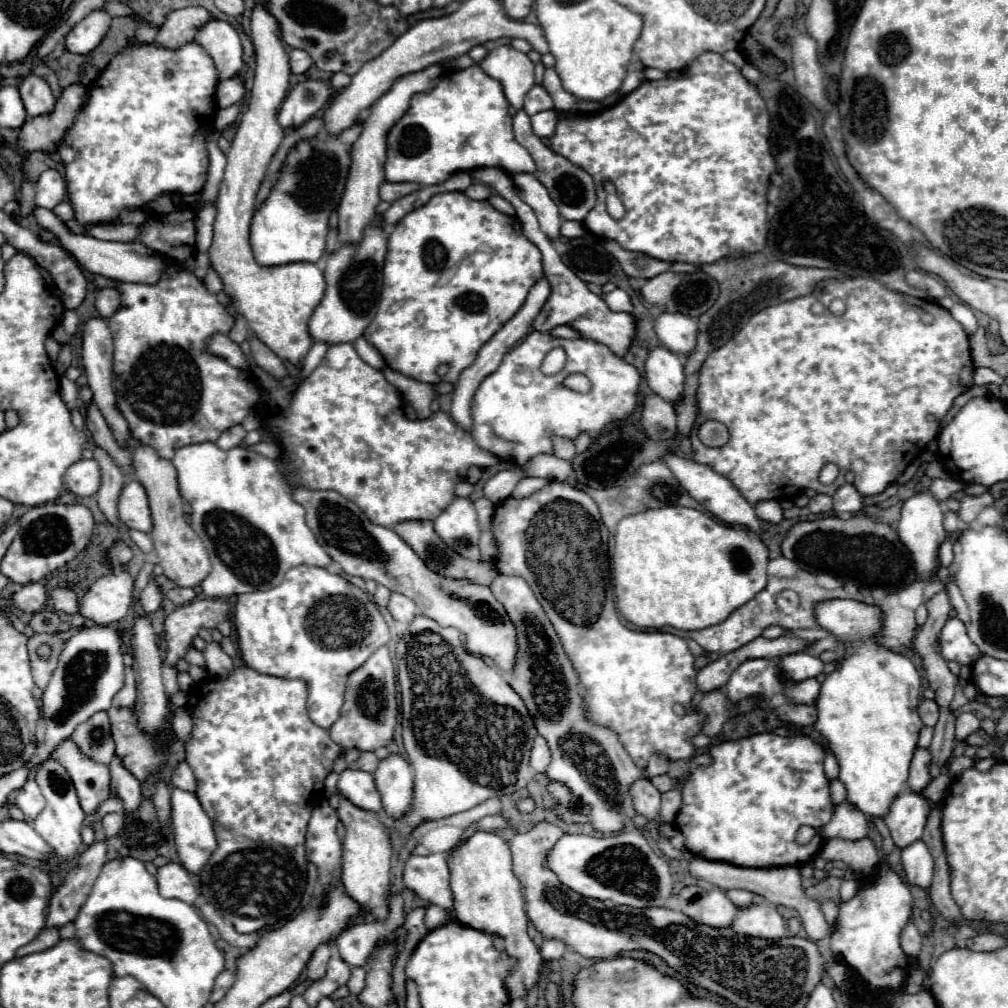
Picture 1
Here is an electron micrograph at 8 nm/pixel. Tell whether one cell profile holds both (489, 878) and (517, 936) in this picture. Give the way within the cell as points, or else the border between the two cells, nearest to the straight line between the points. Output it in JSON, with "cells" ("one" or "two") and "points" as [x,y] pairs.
{"cells":"one","points":[[502,909]]}

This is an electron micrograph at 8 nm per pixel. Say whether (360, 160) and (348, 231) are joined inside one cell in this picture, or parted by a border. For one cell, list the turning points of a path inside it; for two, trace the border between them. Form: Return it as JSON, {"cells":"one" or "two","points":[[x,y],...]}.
{"cells":"one","points":[[353,224]]}

